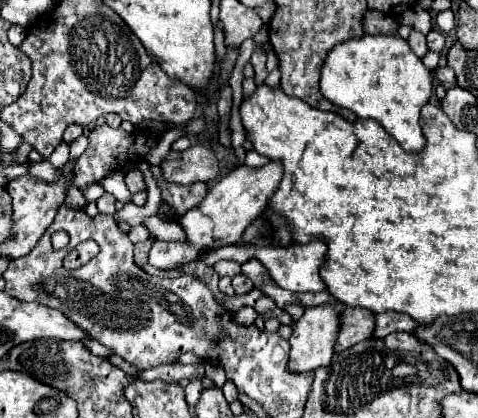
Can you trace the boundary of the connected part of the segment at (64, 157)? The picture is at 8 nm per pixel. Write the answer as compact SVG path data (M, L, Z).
M61 142L61 144L53 150L53 154L51 154L49 162L51 162L55 168L63 168L63 166L67 164L67 160L69 160L69 153L69 144L67 144L67 142Z

